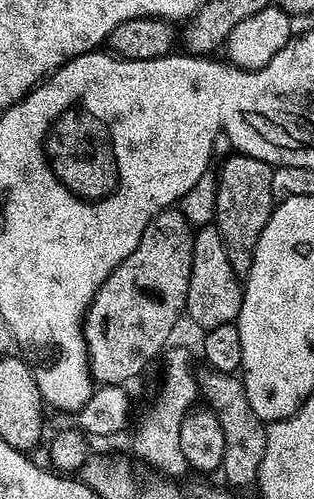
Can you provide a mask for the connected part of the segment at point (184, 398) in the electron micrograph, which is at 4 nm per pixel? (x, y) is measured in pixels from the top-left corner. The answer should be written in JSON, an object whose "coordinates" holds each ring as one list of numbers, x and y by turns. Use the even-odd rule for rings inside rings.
{"coordinates":[[176,344,170,345,164,351,163,359,164,358,163,382,159,394,143,422,140,424,137,434,133,438,133,450,149,467,163,473,160,475,167,478,179,478,179,475,183,473,187,474,189,470,183,452,180,451,179,433,183,420,196,403,194,400,198,399,199,391,197,389,197,378,195,365,193,366,193,358,185,347,176,346]]}

